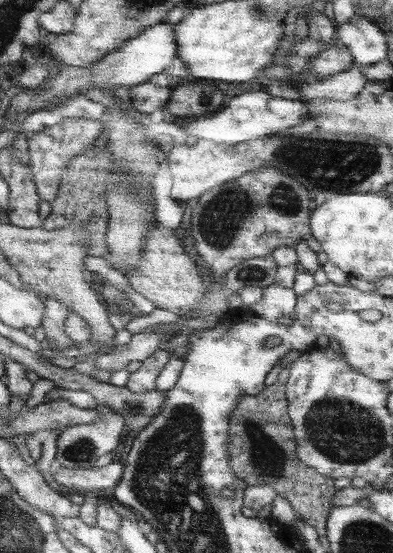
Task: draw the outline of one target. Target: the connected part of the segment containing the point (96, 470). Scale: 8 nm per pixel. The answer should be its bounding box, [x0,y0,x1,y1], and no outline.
[55,462,125,495]

